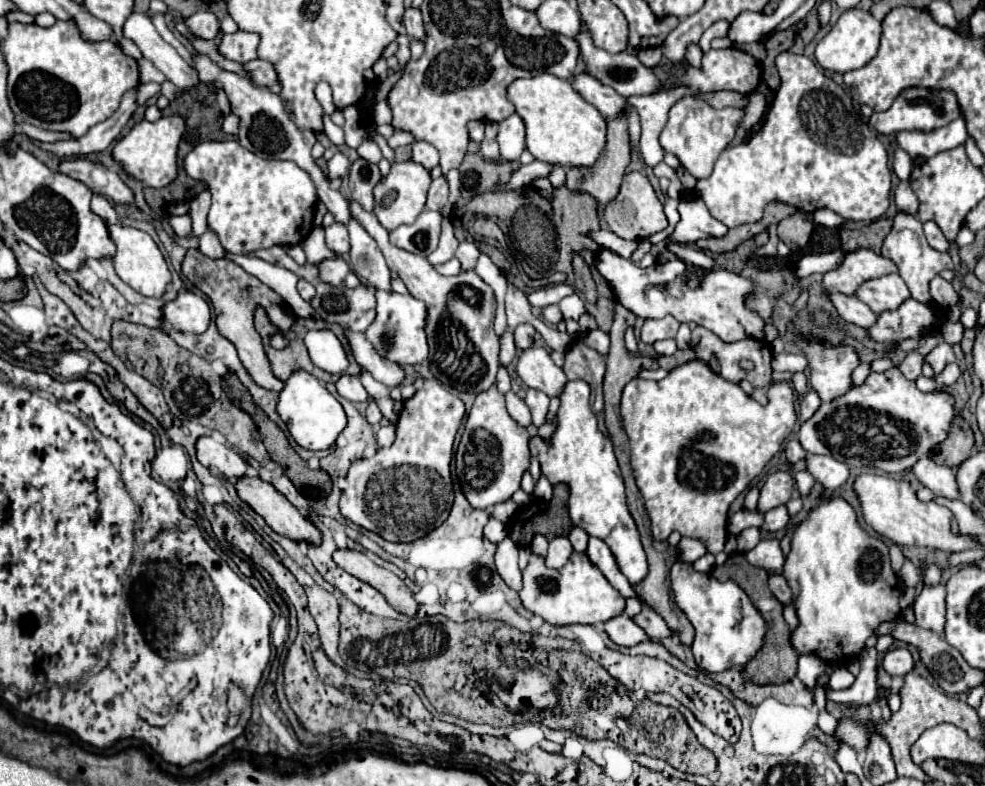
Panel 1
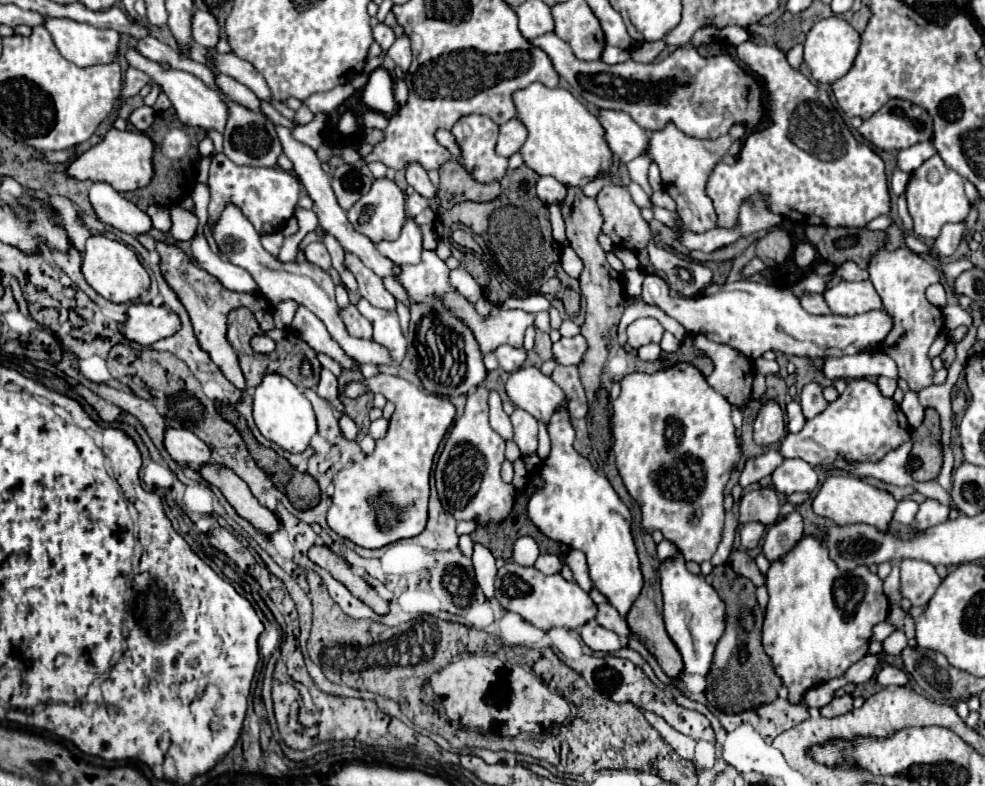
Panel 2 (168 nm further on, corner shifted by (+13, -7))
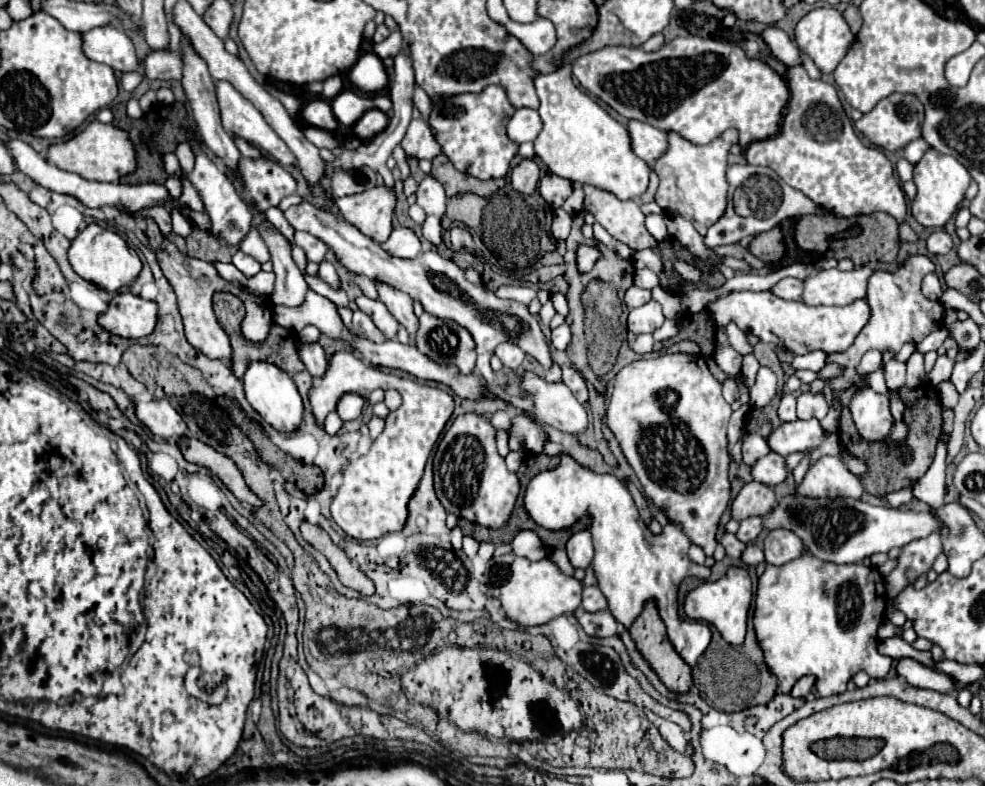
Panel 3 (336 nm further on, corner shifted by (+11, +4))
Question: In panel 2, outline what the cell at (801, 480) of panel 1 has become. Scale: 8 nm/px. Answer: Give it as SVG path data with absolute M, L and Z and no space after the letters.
M792 512L788 516L782 518L782 522L776 522L768 528L764 546L762 546L762 554L770 560L770 562L778 562L782 560L800 540L802 540L802 518L798 512Z

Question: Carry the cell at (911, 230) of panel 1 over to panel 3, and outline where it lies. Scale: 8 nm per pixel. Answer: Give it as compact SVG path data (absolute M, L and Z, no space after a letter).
M910 255L904 263L900 263L894 271L884 271L878 269L872 273L870 281L868 281L868 305L870 305L870 321L866 325L866 329L862 329L862 333L856 337L856 341L842 353L832 353L828 357L828 363L840 363L846 367L842 377L832 379L832 387L836 393L840 393L842 389L850 387L854 381L858 381L858 375L854 371L854 367L860 363L860 357L868 351L868 349L878 349L878 351L898 351L904 343L920 343L924 337L928 337L932 331L940 329L944 323L944 307L942 303L930 301L922 295L920 291L920 281L926 273L934 271L936 265L930 257L926 255Z

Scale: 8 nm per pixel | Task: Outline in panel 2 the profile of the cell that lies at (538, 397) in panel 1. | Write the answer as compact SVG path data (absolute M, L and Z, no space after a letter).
M516 408L512 412L510 420L514 426L514 438L512 440L518 444L522 458L534 454L536 446L538 446L538 422L528 412L524 412L520 408Z

